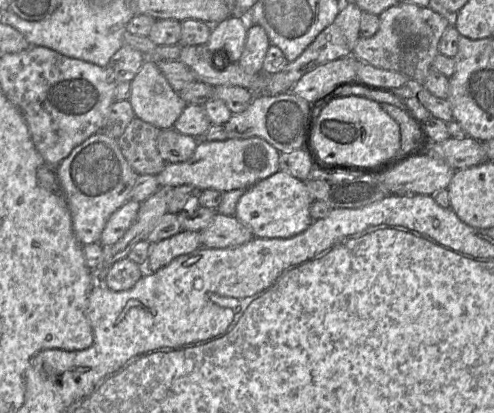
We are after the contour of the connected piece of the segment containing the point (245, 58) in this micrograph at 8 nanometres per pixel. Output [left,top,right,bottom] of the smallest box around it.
[238,24,271,74]

